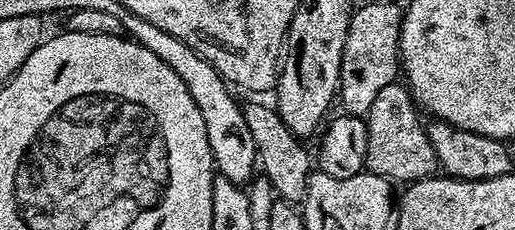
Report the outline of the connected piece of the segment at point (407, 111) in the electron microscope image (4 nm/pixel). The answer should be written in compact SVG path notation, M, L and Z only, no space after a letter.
M392 83L381 87L373 107L365 115L367 122L367 150L364 166L366 172L384 177L392 183L410 183L423 181L440 168L441 162L435 155L435 144L427 138L424 122L419 122L415 103L407 87L401 83Z

